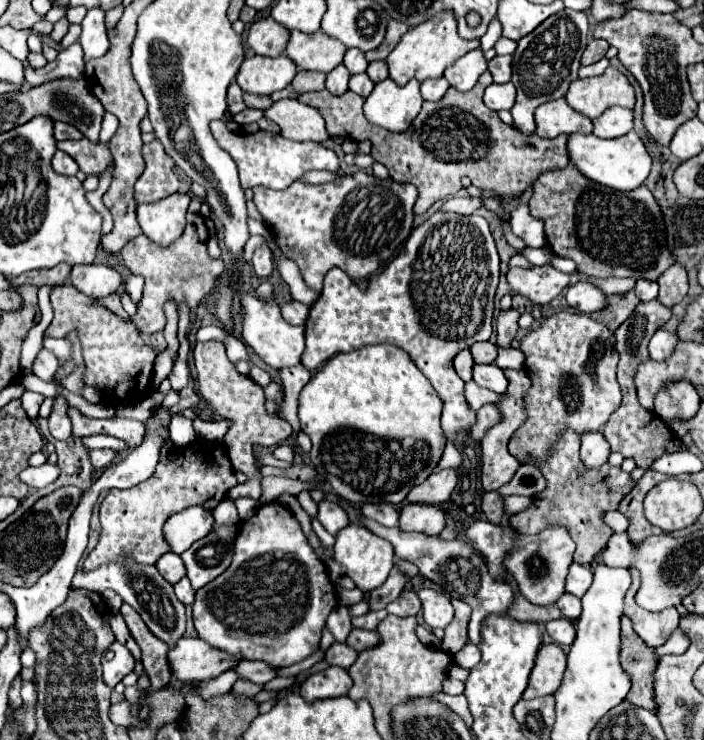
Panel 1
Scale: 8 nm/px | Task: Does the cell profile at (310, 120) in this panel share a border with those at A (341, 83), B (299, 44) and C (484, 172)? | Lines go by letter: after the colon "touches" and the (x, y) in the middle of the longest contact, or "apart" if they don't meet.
A: apart
B: apart
C: touches (319, 114)

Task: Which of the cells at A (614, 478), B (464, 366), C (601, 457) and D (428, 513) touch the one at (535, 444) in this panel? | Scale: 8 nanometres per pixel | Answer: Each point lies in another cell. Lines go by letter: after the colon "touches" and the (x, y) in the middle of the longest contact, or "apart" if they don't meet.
A: touches (556, 445)
B: apart
C: touches (589, 431)
D: apart

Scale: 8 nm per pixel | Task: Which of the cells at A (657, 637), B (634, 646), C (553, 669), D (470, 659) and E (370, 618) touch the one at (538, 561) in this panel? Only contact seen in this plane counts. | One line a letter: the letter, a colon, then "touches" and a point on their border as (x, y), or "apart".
A: apart
B: apart
C: apart
D: apart
E: apart

